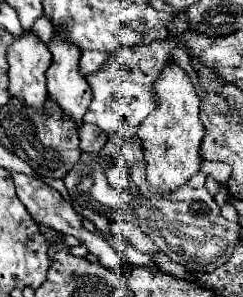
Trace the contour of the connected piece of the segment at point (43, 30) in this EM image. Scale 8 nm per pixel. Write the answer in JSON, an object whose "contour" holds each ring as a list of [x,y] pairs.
{"contour":[[[41,16],[35,24],[33,24],[33,28],[31,28],[31,34],[39,40],[39,42],[43,42],[43,44],[49,44],[49,40],[53,38],[53,28],[51,28],[51,22],[45,18],[45,16]]]}

